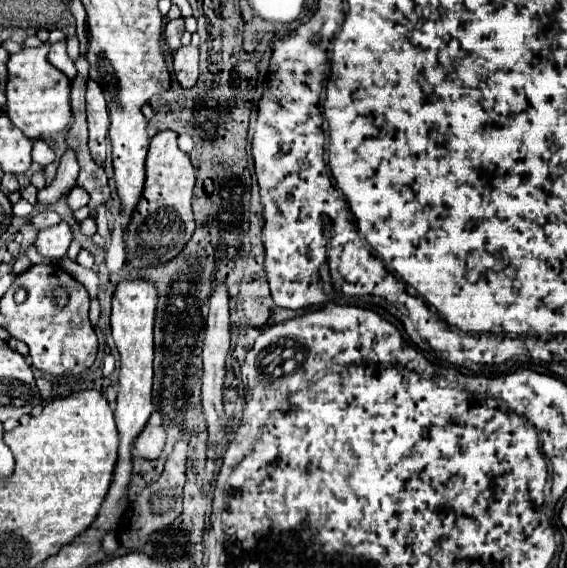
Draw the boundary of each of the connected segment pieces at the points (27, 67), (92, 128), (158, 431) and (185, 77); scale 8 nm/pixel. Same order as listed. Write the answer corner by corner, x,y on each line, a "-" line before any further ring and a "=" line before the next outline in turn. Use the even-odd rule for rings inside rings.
48,44
42,48
24,48
8,58
8,84
6,84
6,114
16,128
28,138
48,138
64,132
72,120
70,108
70,80
46,60
=
88,80
88,90
86,90
86,112
88,112
90,156
94,158
96,164
102,164
106,160
106,134
108,134
110,118
104,102
104,94
100,86
92,80
=
152,412
144,430
136,436
132,454
140,456
140,458
154,460
154,458
160,456
160,452
164,448
164,440
166,440
166,434
164,434
164,428
162,428
162,418
160,418
158,412
=
182,46
174,52
174,72
182,88
192,88
198,80
198,48

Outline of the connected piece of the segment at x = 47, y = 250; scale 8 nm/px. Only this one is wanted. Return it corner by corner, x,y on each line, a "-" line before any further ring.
62,220
60,224
38,232
36,250
40,256
46,256
46,258
62,258
70,246
70,242
72,242
70,226
68,226
68,222

